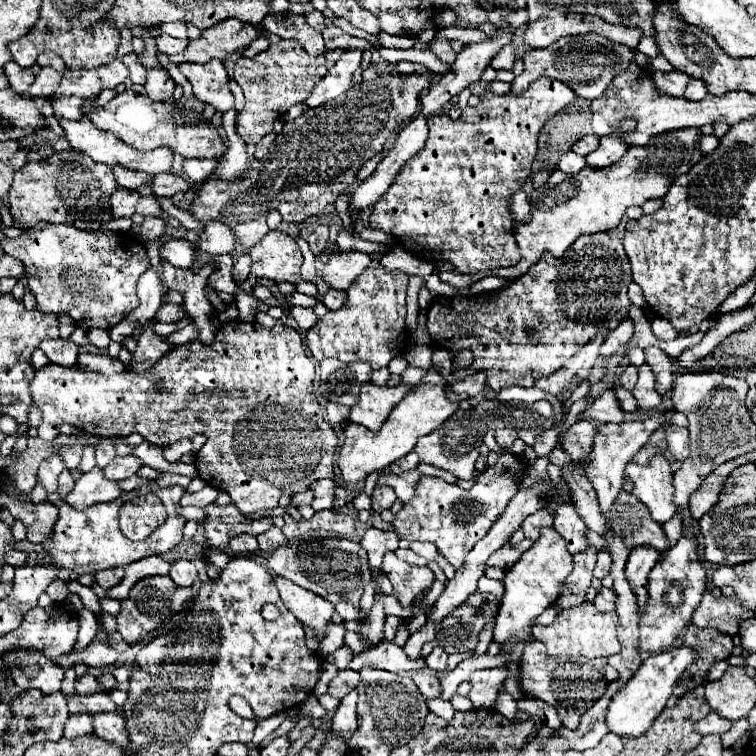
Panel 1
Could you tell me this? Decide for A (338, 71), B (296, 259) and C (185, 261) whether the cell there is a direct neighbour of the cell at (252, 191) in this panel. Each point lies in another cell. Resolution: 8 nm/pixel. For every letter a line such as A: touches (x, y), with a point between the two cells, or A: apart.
A: touches (331, 99)
B: touches (251, 259)
C: apart

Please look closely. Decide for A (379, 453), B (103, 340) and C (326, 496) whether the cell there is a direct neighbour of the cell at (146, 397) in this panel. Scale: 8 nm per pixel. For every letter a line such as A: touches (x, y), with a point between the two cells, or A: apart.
A: touches (336, 453)
B: apart
C: touches (321, 479)

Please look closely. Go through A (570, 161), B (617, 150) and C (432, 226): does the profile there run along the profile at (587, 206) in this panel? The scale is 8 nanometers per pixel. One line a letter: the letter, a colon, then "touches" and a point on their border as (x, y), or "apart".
A: touches (568, 172)
B: touches (608, 165)
C: touches (518, 247)

